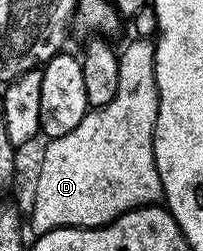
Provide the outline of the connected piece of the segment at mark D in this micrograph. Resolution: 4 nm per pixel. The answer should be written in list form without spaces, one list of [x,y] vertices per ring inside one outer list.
[[[134,38],[131,41],[126,49],[121,49],[118,57],[120,86],[116,90],[116,98],[112,98],[112,102],[108,102],[108,106],[87,111],[86,117],[80,122],[80,126],[76,126],[76,130],[71,130],[70,133],[64,134],[64,138],[56,138],[45,145],[47,148],[42,152],[42,165],[38,168],[38,181],[34,184],[34,209],[30,212],[30,220],[28,216],[28,224],[35,228],[35,233],[51,232],[57,228],[103,228],[105,224],[110,224],[116,218],[123,216],[125,212],[130,212],[134,208],[157,205],[163,199],[160,174],[156,170],[154,161],[154,127],[158,117],[155,41],[150,38]]]

